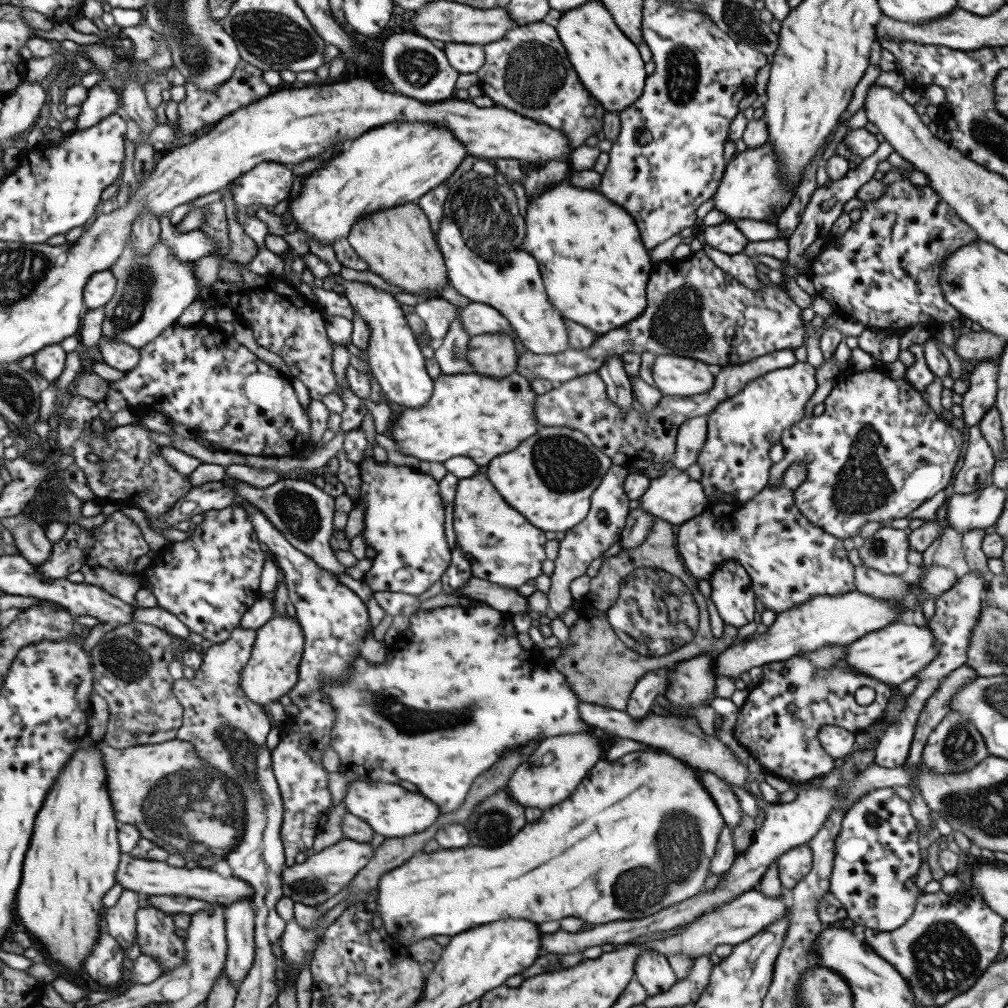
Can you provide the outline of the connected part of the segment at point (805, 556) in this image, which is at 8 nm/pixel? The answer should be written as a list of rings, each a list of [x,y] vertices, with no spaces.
[[[796,462],[786,469],[782,483],[778,481],[774,485],[766,486],[753,499],[743,503],[737,500],[732,503],[710,504],[698,516],[681,524],[676,546],[690,574],[698,580],[710,581],[714,570],[718,570],[724,562],[734,560],[742,564],[752,578],[755,600],[762,602],[766,610],[771,610],[776,615],[802,606],[814,596],[840,596],[854,592],[855,566],[848,559],[843,539],[828,534],[818,525],[813,525],[794,501],[794,490],[804,482],[806,473],[806,466],[802,462]]]

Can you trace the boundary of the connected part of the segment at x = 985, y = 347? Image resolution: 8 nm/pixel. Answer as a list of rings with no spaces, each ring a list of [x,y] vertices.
[[[984,330],[961,335],[954,344],[955,351],[963,359],[980,361],[996,359],[1000,362],[1004,347],[1006,339]]]

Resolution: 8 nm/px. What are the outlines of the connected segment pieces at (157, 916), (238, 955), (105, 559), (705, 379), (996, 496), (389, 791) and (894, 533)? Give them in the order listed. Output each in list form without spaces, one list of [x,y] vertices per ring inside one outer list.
[[[146,906],[138,909],[135,919],[141,954],[156,957],[162,963],[162,974],[184,963],[186,944],[184,939],[176,936],[174,915]]]
[[[251,901],[224,905],[226,921],[227,959],[226,974],[232,986],[238,988],[252,968],[256,945],[254,945],[255,914]]]
[[[121,510],[108,515],[104,523],[91,529],[96,544],[87,557],[95,558],[97,566],[124,574],[133,573],[136,560],[150,550],[138,525]]]
[[[656,355],[652,365],[655,387],[663,395],[692,396],[714,386],[715,376],[701,360],[683,356]]]
[[[994,484],[970,494],[953,493],[948,499],[945,520],[950,528],[960,534],[968,530],[985,529],[998,522],[1004,504],[1006,491],[996,488]]]
[[[357,779],[348,784],[343,802],[348,813],[364,819],[374,832],[385,837],[404,837],[422,832],[434,824],[441,815],[440,807],[420,791],[410,792],[398,783],[385,783]]]
[[[881,526],[872,538],[864,538],[864,544],[858,548],[862,565],[882,571],[886,574],[902,574],[908,568],[909,538],[908,530],[892,526]]]

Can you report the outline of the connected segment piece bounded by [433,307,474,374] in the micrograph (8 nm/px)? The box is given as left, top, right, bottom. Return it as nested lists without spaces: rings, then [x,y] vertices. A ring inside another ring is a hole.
[[[458,307],[458,315],[452,319],[446,337],[436,344],[433,357],[440,365],[441,374],[474,373],[472,363],[468,363],[466,359],[468,342],[471,342],[471,338],[460,319],[462,309]]]

